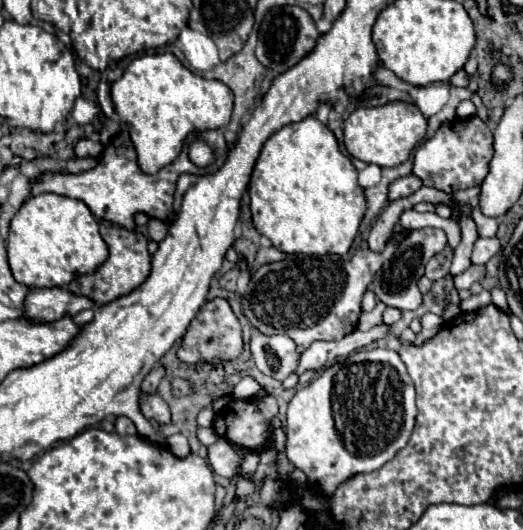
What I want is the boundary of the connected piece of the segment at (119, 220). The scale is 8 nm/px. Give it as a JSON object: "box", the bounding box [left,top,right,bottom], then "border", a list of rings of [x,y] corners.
{"box":[32,132,196,230],"border":[[[124,132],[120,148],[108,146],[102,152],[96,168],[92,168],[88,172],[80,172],[80,174],[56,174],[56,172],[42,174],[42,178],[32,188],[32,196],[40,194],[40,192],[54,192],[54,194],[64,194],[68,198],[82,200],[92,210],[94,216],[132,230],[136,212],[144,212],[150,218],[168,220],[168,222],[172,222],[176,218],[172,202],[174,202],[176,180],[180,174],[196,174],[196,166],[188,160],[186,146],[182,148],[180,156],[172,164],[160,168],[156,174],[146,174],[138,166],[136,150],[134,150],[134,144],[132,144],[128,132]]]}

